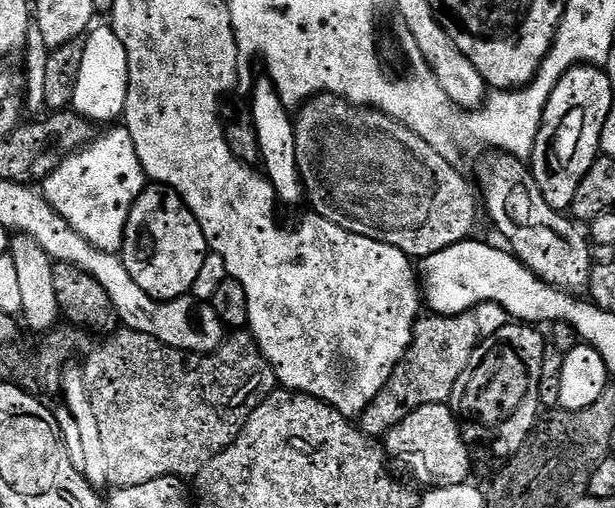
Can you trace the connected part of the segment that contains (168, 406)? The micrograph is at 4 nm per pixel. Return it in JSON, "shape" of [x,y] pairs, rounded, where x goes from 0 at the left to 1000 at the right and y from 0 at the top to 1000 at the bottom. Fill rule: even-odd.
{"shape":[[[198,646],[193,657],[185,657],[167,681],[159,681],[145,691],[146,707],[137,713],[140,756],[146,762],[146,785],[156,803],[156,827],[163,827],[163,866],[169,874],[169,898],[176,898],[179,941],[193,949],[193,959],[226,957],[241,953],[241,945],[255,941],[291,939],[298,945],[314,943],[345,907],[358,890],[364,890],[387,862],[387,852],[410,819],[410,811],[431,783],[439,781],[449,766],[446,726],[439,722],[436,707],[426,699],[420,671],[405,654],[387,654],[382,665],[369,663],[351,693],[340,697],[319,697],[306,689],[288,689],[267,677],[259,665],[236,657],[216,646]]]}

